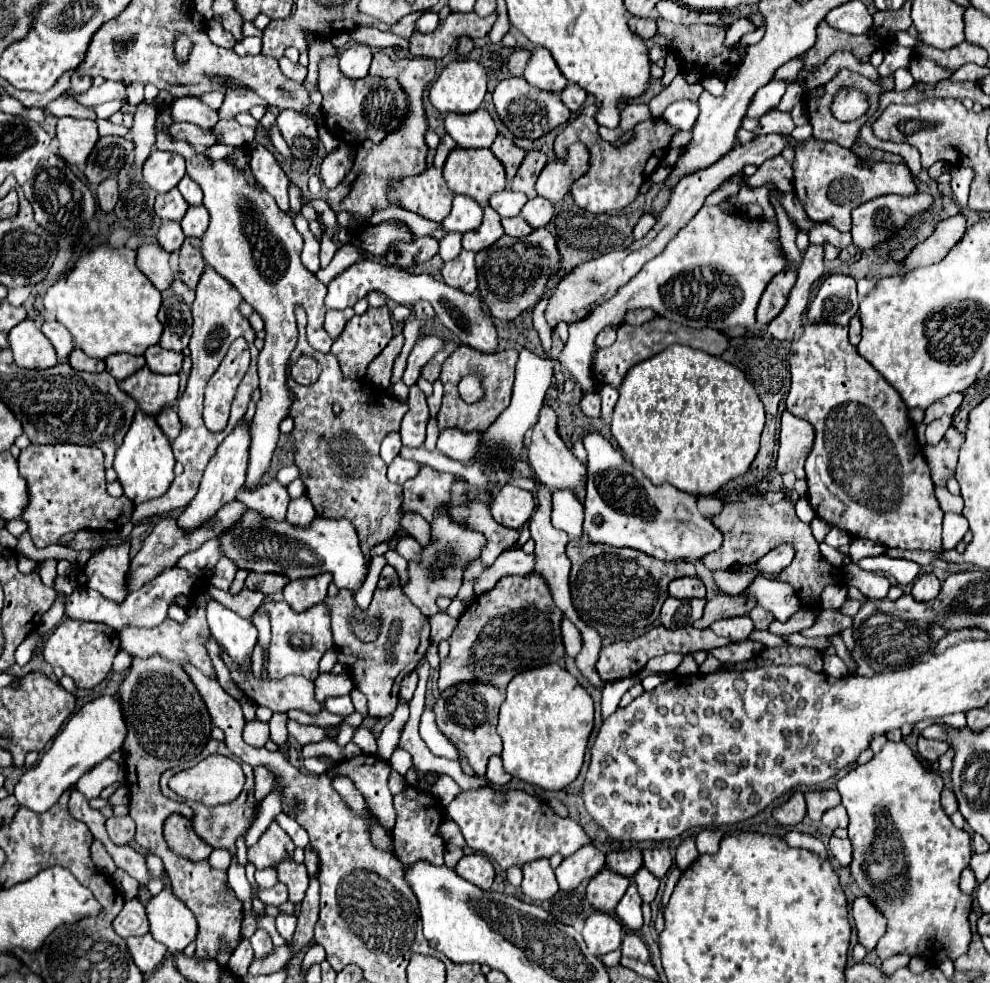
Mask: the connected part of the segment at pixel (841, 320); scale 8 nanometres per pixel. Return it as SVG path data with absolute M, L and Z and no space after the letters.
M832 274L822 282L816 298L810 302L810 308L806 312L806 324L828 322L848 326L848 320L856 312L856 280L846 274Z

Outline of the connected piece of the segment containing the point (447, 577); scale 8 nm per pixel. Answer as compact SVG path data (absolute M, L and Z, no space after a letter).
M436 512L436 520L432 520L430 528L432 540L428 546L422 546L418 562L408 562L408 582L402 586L404 594L426 616L434 614L436 598L456 598L464 580L464 568L468 568L472 560L480 560L480 548L484 546L484 536L480 536L480 532L468 532L468 528L460 528L460 524L452 524L448 512Z

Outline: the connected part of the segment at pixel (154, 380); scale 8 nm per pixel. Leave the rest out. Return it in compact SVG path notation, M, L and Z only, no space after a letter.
M144 366L128 380L122 380L120 388L124 388L124 392L138 402L138 408L142 412L158 416L164 408L174 406L178 398L178 382L178 374L162 376L150 372L150 368Z

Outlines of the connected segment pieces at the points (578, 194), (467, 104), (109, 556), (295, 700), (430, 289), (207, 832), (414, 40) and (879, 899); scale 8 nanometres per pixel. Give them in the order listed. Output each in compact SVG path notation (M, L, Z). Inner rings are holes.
M596 104L582 108L580 116L576 116L554 140L554 152L558 160L564 160L568 156L568 146L574 142L582 142L590 152L590 168L584 176L572 182L572 198L574 202L590 212L612 212L622 210L628 206L640 192L640 186L646 182L646 178L654 172L654 168L660 164L666 146L676 130L670 128L660 118L644 120L632 128L632 138L620 146L614 146L600 138L598 124L596 124Z
M474 60L450 62L430 88L430 102L442 114L470 114L482 104L486 82L488 76L482 64Z
M128 522L120 530L120 542L116 546L104 546L100 552L92 554L84 564L84 574L88 578L88 588L98 590L106 598L118 598L122 602L126 598L124 576L130 566L130 532L132 524Z
M222 650L222 658L234 682L258 706L266 706L272 712L288 712L296 708L308 714L318 714L322 710L322 704L314 696L314 684L304 676L286 676L282 680L262 680L262 678L258 680L254 678L254 674L250 674L244 678L232 668L232 662L224 650Z
M364 260L358 262L350 268L346 268L340 276L336 276L330 284L328 284L328 294L326 294L326 308L330 310L342 310L342 308L350 308L354 306L360 298L364 298L370 290L378 290L384 292L388 298L392 298L398 304L416 304L416 302L428 302L438 318L442 320L442 324L454 332L464 344L480 350L480 352L494 352L496 348L496 328L492 324L492 320L488 316L484 316L480 298L474 294L466 294L460 292L456 288L450 288L448 284L444 284L442 280L436 280L430 274L410 274L402 268L392 268L392 266L382 266L374 260Z
M244 764L244 774L246 774L246 784L242 794L230 802L228 806L214 806L214 808L206 808L200 804L192 804L194 816L192 816L192 828L194 832L212 848L224 848L228 850L232 856L236 856L236 840L240 836L246 834L246 830L250 828L250 824L254 822L254 812L256 812L256 798L254 798L254 774L252 774L252 766Z
M474 12L470 14L450 14L432 34L418 34L414 32L410 38L410 52L414 56L426 56L426 58L444 58L452 44L460 36L468 38L481 38L488 34L496 22L496 13L482 18Z
M886 742L868 764L854 766L840 778L836 788L842 796L842 806L850 816L848 838L854 848L850 864L852 878L888 920L888 930L876 946L878 958L886 960L896 954L924 956L930 966L938 966L944 958L956 960L964 956L972 942L968 920L972 898L960 890L960 874L968 866L972 852L968 832L958 830L940 808L940 792L944 788L942 778L936 772L928 772L904 742ZM882 808L892 816L892 824L904 844L908 862L908 890L906 896L900 898L872 894L872 886L866 882L862 870L864 858L872 850L876 836L878 822L874 816Z

